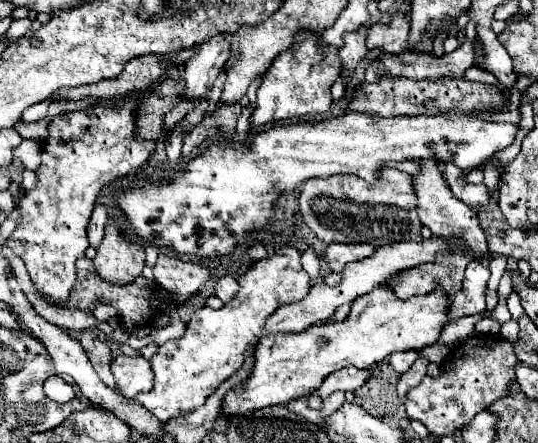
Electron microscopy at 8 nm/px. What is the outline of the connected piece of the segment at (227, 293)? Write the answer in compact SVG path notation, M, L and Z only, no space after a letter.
M231 275L221 277L221 279L217 281L217 285L215 285L215 295L217 295L223 303L229 303L229 301L237 295L237 291L239 291L239 283L237 283L237 279L231 277Z

